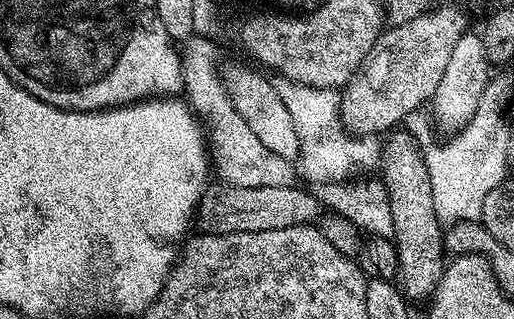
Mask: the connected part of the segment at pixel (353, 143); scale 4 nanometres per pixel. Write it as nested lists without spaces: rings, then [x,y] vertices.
[[[278,78],[275,86],[287,105],[297,129],[298,139],[307,145],[309,164],[305,175],[314,184],[343,181],[358,174],[357,167],[378,166],[382,144],[373,137],[354,137],[341,121],[341,95],[328,87],[308,87]]]

